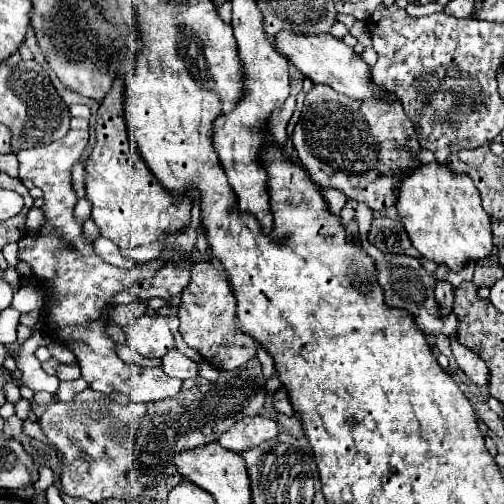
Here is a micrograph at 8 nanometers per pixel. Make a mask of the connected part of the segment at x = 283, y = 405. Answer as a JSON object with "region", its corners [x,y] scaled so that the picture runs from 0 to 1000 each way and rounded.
{"region":[[[556,768],[556,772],[548,776],[548,784],[544,784],[544,812],[548,812],[552,819],[563,819],[563,823],[583,823],[583,812],[579,812],[579,804],[575,804],[575,796],[571,796],[571,784],[567,784],[563,768]]]}

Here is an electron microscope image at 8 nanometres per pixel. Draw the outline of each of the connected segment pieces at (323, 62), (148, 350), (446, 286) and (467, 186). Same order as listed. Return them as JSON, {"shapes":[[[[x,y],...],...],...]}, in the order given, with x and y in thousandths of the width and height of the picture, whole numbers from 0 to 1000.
{"shapes":[[[[556,62],[544,69],[544,97],[560,113],[567,113],[595,145],[623,165],[639,165],[659,173],[663,181],[690,188],[698,196],[730,196],[738,188],[738,153],[734,153],[734,133],[718,121],[714,109],[698,101],[679,77],[667,77],[655,65],[635,65],[635,69],[599,69],[583,62]]],[[[282,625],[242,653],[250,685],[282,708],[325,708],[337,692],[345,692],[345,669],[333,653],[333,629]]],[[[865,558],[865,593],[873,597],[877,617],[889,621],[901,601],[901,569],[889,558]]],[[[865,319],[829,327],[794,363],[786,419],[817,486],[841,514],[885,522],[897,538],[913,538],[929,514],[956,518],[976,502],[972,431],[956,415],[952,383],[929,347],[889,339]]]]}

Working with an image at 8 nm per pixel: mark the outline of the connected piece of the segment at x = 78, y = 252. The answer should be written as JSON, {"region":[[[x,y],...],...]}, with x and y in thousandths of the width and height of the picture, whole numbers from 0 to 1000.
{"region":[[[139,256],[123,276],[107,280],[103,288],[48,296],[32,304],[40,323],[40,355],[60,355],[71,371],[87,379],[83,419],[91,427],[91,442],[71,466],[71,486],[56,498],[40,498],[36,514],[52,518],[63,530],[67,550],[75,554],[79,565],[83,562],[95,565],[103,581],[119,589],[119,601],[91,613],[91,641],[107,645],[95,649],[95,661],[107,669],[107,677],[119,677],[151,704],[163,732],[163,748],[175,756],[179,772],[214,784],[222,776],[238,776],[258,784],[258,792],[274,800],[329,792],[357,776],[361,756],[325,744],[317,728],[286,732],[246,720],[226,696],[226,677],[214,673],[210,665],[210,645],[214,645],[210,617],[214,609],[226,609],[222,589],[254,573],[254,562],[306,546],[321,530],[321,522],[298,518],[286,526],[270,526],[266,534],[238,534],[202,518],[187,502],[183,482],[167,474],[167,458],[147,438],[143,427],[151,407],[151,383],[139,363],[139,335],[147,323],[155,323],[171,288],[175,288],[175,260]]]}

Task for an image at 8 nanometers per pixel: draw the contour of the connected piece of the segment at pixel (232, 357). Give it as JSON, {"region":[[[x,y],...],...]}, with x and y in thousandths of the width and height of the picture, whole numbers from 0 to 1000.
{"region":[[[393,522],[377,530],[377,562],[361,577],[353,609],[357,661],[373,688],[389,692],[405,716],[437,736],[456,736],[508,708],[508,681],[500,669],[468,653],[468,593],[440,538],[421,522]]]}

